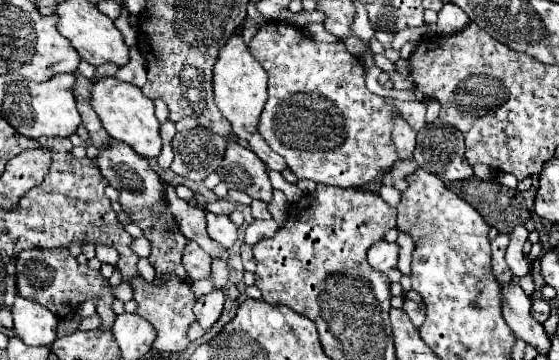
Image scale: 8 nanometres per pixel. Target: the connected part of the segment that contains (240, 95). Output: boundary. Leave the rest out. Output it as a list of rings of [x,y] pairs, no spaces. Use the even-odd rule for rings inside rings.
[[[239,34],[231,36],[229,42],[221,48],[219,60],[213,68],[213,94],[215,94],[215,104],[221,110],[221,114],[231,122],[233,134],[237,138],[243,138],[249,142],[249,148],[271,168],[271,170],[285,170],[285,160],[269,150],[265,140],[261,140],[261,134],[257,132],[257,122],[261,116],[261,110],[267,102],[267,72],[257,64],[257,60],[251,56],[247,44]]]

